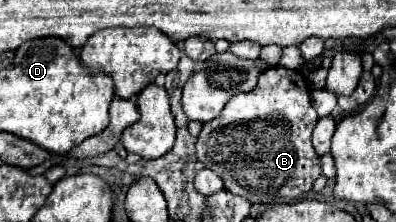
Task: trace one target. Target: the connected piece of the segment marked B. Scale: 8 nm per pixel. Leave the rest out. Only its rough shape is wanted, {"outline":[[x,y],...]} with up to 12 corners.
{"outline":[[271,67],[197,137],[231,193],[273,203],[321,175],[307,81]]}

